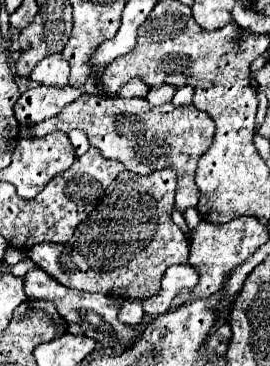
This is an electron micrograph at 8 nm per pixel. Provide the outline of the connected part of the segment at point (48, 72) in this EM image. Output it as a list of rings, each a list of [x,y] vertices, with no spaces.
[[[51,54],[43,58],[31,72],[31,80],[47,86],[65,86],[69,78],[69,62],[63,54]]]

